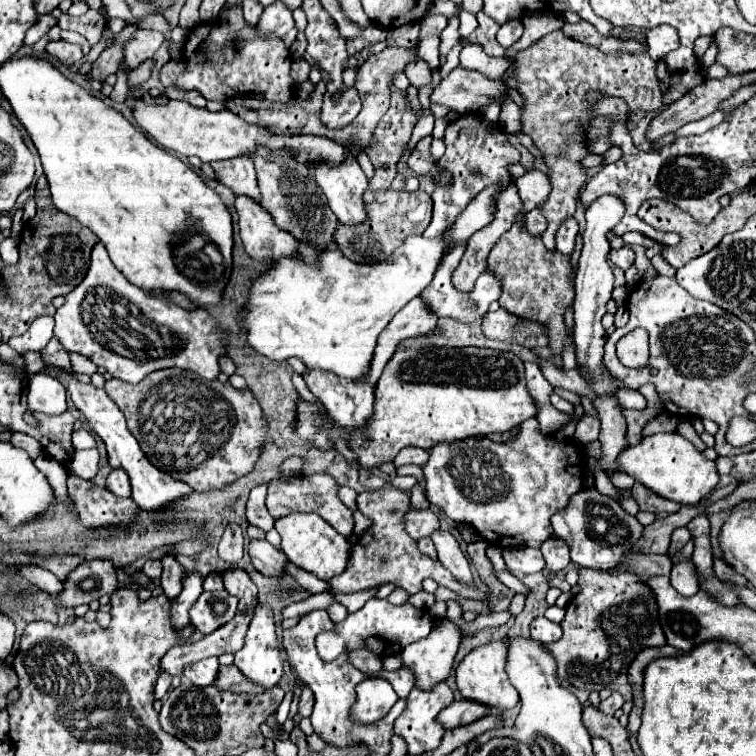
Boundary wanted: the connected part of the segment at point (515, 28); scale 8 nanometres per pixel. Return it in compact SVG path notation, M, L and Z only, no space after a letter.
M511 19L507 23L501 25L499 33L497 33L497 41L505 49L519 41L519 37L523 35L523 23L519 19Z

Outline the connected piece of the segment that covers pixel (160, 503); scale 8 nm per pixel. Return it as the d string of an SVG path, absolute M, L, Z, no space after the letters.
M43 367L39 373L41 375L49 375L53 379L59 379L63 385L67 385L67 391L69 391L69 397L71 397L73 405L77 407L77 411L81 411L85 415L85 421L89 423L91 431L103 439L103 443L107 447L107 455L109 455L109 465L111 467L123 467L129 473L129 479L131 479L131 499L141 509L145 509L145 511L161 509L165 505L169 505L171 501L175 501L179 497L185 497L187 493L193 491L187 483L181 483L181 481L173 479L171 475L167 475L165 471L161 471L161 469L157 469L157 467L153 467L149 463L145 453L139 449L137 439L127 429L127 423L125 423L125 417L123 417L121 409L117 407L117 403L113 403L113 399L109 399L109 395L105 395L103 389L97 389L91 383L81 383L67 369Z

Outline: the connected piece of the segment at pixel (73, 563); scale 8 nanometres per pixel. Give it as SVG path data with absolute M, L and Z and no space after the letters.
M57 555L57 559L45 559L45 563L39 563L39 567L49 569L57 579L67 579L67 575L81 563L77 555Z

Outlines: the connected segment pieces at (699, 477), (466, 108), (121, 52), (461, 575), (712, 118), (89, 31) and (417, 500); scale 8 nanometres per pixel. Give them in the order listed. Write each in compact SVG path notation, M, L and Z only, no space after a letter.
M657 433L651 437L643 437L641 443L629 445L625 447L625 451L621 451L621 455L617 455L617 467L651 491L657 491L657 495L661 495L663 499L677 501L681 505L699 503L719 483L715 463L705 459L679 433Z
M456 67L433 89L429 95L431 103L457 109L461 115L479 111L491 101L501 101L505 93L501 79L491 81L479 71L465 71Z
M127 23L123 27L123 31L119 31L115 35L113 43L107 49L103 49L99 59L93 63L93 69L89 71L89 75L99 79L99 81L105 81L107 75L117 73L117 69L119 69L119 65L123 63L123 57L125 57L125 45L127 45L127 41L133 39L133 33L137 33L139 29L141 27L135 25L135 23Z
M443 529L435 531L431 539L437 547L437 555L439 555L439 561L443 563L443 567L449 569L457 581L461 581L465 585L473 585L471 565L469 565L467 557L461 553L457 539L449 531L443 531Z
M731 109L731 111L715 111L715 113L699 119L699 121L685 123L679 131L675 131L675 135L677 135L677 137L683 137L683 135L685 135L685 137L687 137L687 135L701 135L701 133L705 133L707 129L711 129L711 127L727 121L733 113L735 113L735 109Z
M89 9L89 11L87 11L85 15L81 15L81 17L71 17L71 15L63 13L57 23L59 23L61 29L77 31L77 33L83 35L83 37L89 41L89 45L93 47L93 45L97 45L97 43L101 41L101 33L103 33L103 29L105 29L105 25L107 25L107 19L105 19L99 11Z
M423 479L419 484L416 484L411 490L411 505L415 509L428 509L430 503L426 500L424 493L426 481Z

